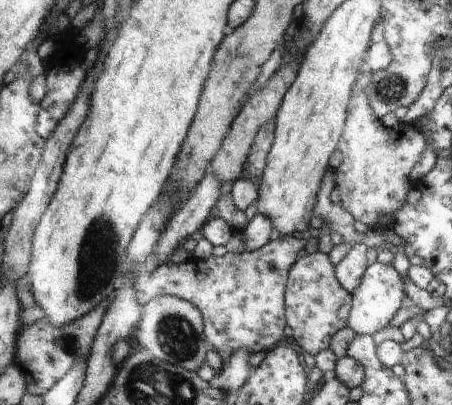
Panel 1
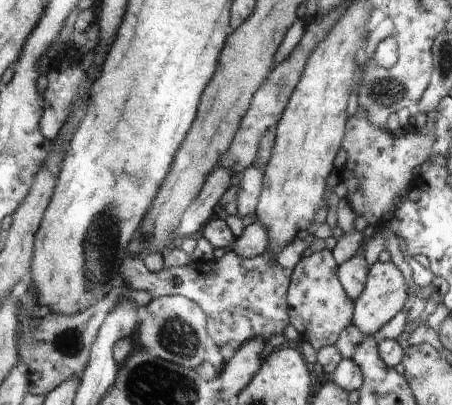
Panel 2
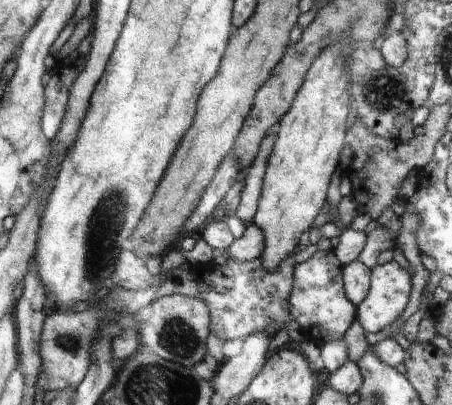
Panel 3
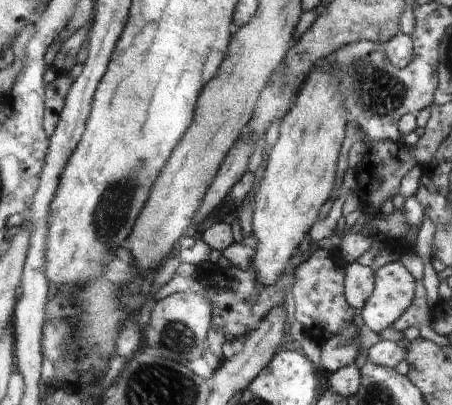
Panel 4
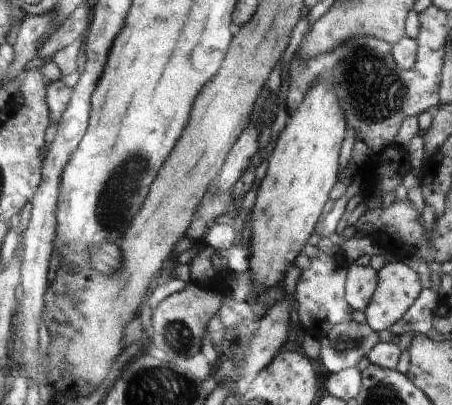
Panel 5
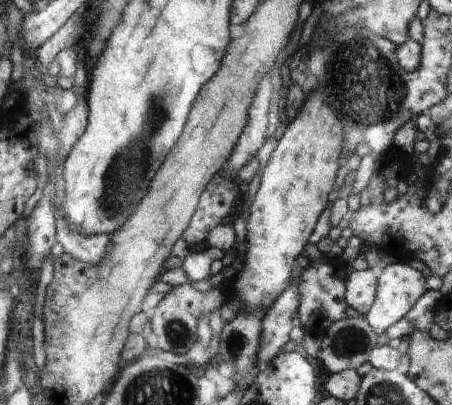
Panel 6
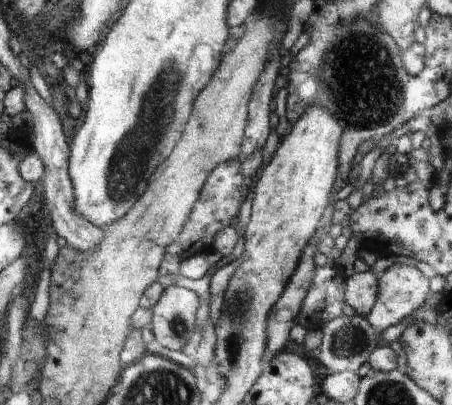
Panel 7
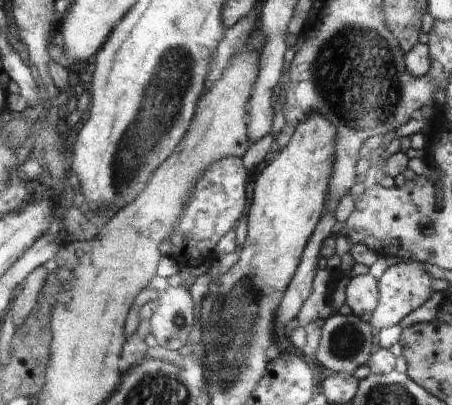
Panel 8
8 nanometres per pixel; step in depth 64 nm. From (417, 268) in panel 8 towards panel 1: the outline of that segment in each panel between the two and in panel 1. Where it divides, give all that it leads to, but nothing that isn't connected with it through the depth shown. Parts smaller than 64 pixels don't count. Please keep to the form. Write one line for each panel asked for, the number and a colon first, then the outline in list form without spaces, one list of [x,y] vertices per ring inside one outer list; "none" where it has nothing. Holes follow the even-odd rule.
1: [[[381,262],[369,264],[369,270],[365,272],[365,280],[353,292],[353,312],[349,318],[349,328],[357,336],[371,336],[373,332],[385,328],[391,316],[395,316],[395,312],[399,310],[401,298],[403,298],[403,284],[399,274],[393,270],[393,266],[391,264],[385,266]]]
2: [[[375,262],[369,268],[369,284],[357,304],[353,326],[367,336],[373,336],[385,322],[389,322],[407,298],[407,286],[393,262]]]
3: [[[387,262],[387,264],[375,266],[373,272],[369,272],[369,294],[357,306],[357,322],[363,326],[363,330],[367,334],[381,332],[385,326],[393,324],[395,318],[401,316],[401,312],[407,304],[409,290],[411,290],[409,280],[411,280],[409,274],[403,268],[399,268],[397,262]]]
4: [[[389,262],[373,272],[373,296],[359,312],[365,326],[379,334],[385,328],[393,328],[393,322],[407,310],[413,298],[413,278],[401,266],[401,262]]]
5: [[[389,262],[377,272],[377,292],[373,292],[373,300],[365,310],[369,328],[379,334],[381,330],[393,328],[397,320],[401,320],[403,312],[417,298],[421,284],[417,274],[403,266],[401,262]]]
6: [[[389,264],[377,272],[377,296],[369,314],[369,326],[375,334],[387,332],[405,318],[413,302],[425,292],[423,276],[411,266]]]
7: [[[389,266],[381,276],[379,276],[379,292],[377,292],[377,304],[373,304],[373,310],[369,312],[369,324],[375,328],[375,334],[379,336],[381,332],[385,332],[391,326],[397,326],[399,322],[403,322],[405,318],[409,318],[409,314],[421,306],[421,302],[425,300],[429,288],[427,288],[427,278],[411,268],[411,266]]]

